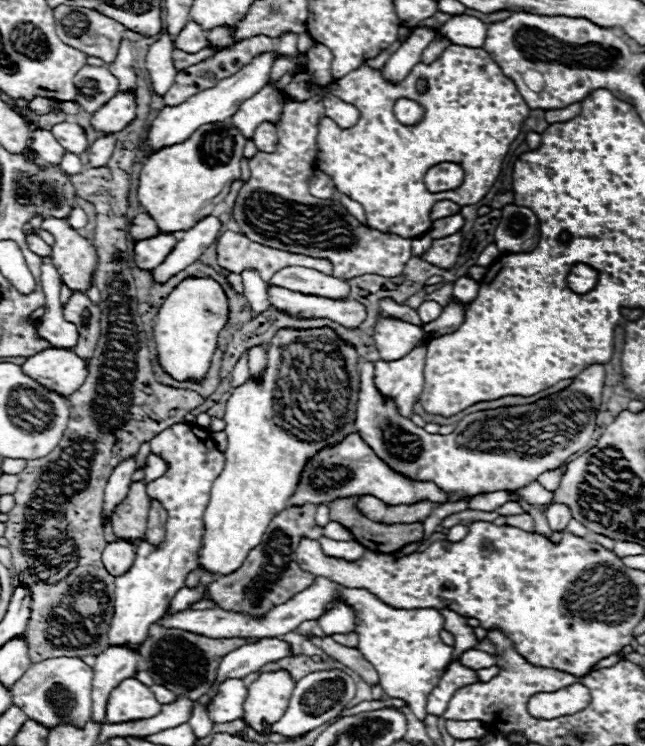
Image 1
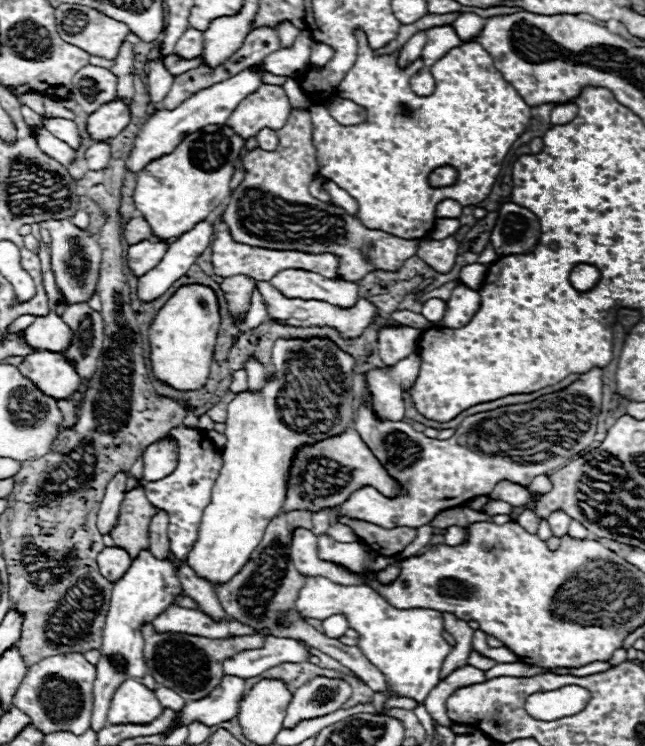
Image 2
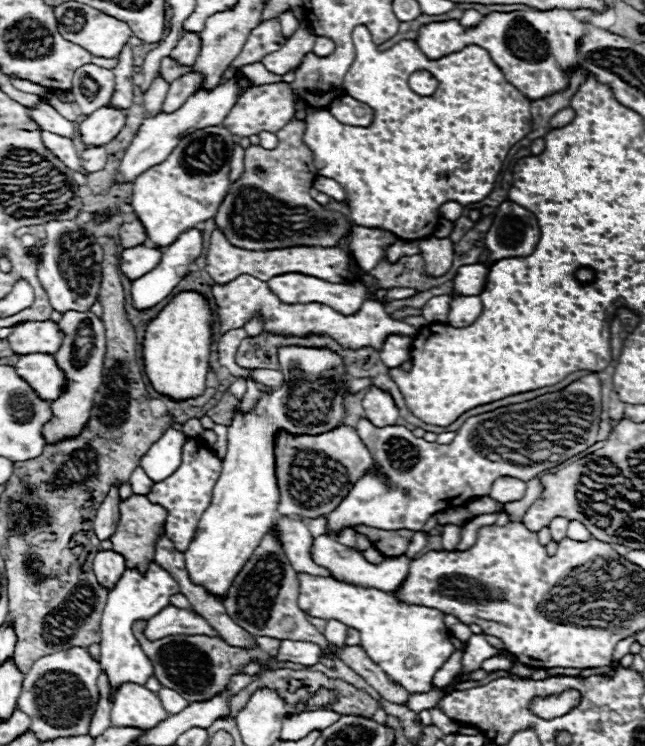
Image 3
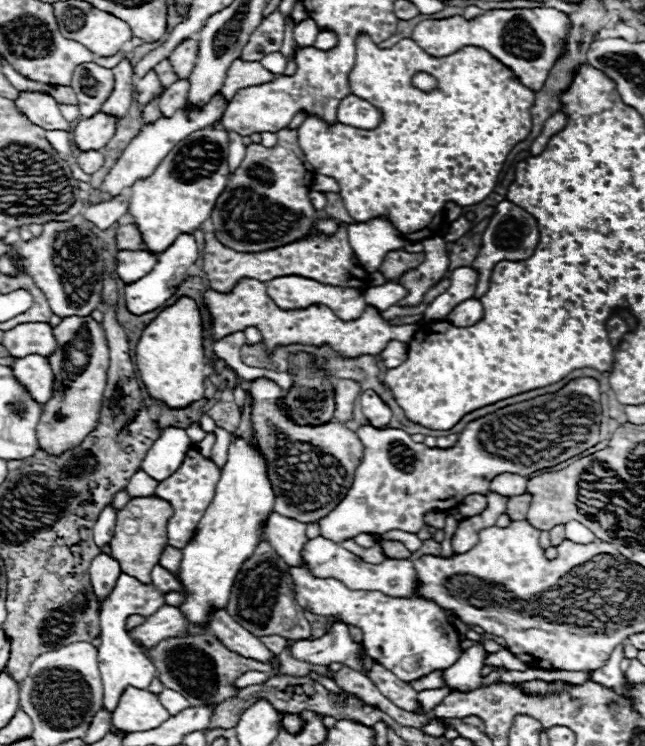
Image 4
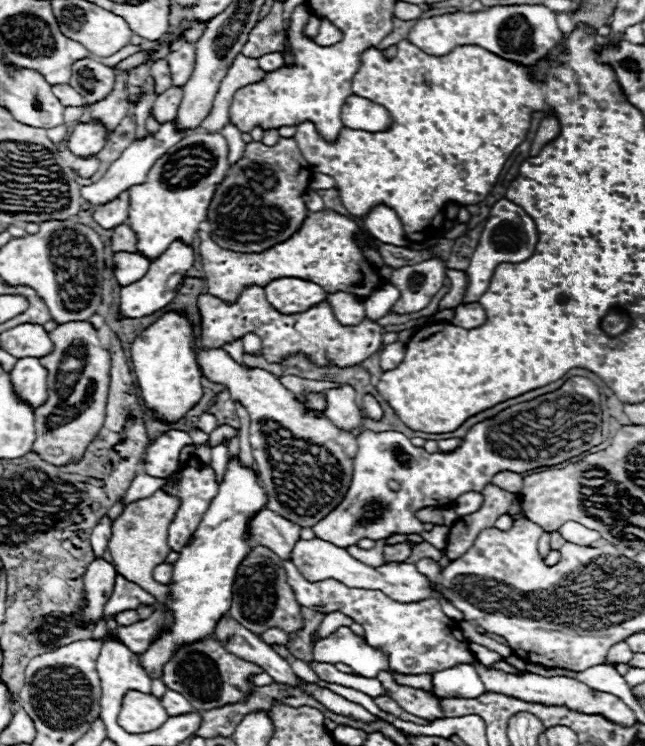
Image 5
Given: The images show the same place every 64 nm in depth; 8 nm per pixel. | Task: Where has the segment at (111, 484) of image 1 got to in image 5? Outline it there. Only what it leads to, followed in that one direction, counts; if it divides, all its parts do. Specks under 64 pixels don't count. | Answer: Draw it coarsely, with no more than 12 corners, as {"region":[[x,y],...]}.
{"region":[[108,516],[98,522],[90,536],[96,558],[106,552],[112,536]]}

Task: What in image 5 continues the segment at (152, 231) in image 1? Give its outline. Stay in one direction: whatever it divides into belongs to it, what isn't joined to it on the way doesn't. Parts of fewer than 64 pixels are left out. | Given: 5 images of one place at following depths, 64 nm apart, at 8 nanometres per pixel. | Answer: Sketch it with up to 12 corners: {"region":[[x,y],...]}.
{"region":[[128,224],[114,228],[112,250],[136,252],[136,236]]}

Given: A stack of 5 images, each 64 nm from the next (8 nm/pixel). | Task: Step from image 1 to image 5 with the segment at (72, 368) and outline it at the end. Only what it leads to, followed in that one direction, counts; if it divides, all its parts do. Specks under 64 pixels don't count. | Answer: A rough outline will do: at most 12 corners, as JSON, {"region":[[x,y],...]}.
{"region":[[20,358],[12,386],[32,408],[48,398],[40,358]]}

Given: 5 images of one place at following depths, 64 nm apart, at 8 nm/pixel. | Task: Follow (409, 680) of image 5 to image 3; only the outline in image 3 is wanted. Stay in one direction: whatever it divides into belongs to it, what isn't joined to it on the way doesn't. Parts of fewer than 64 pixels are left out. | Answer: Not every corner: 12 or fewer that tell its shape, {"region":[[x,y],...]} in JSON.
{"region":[[464,648],[434,674],[433,687],[446,686],[462,670]]}

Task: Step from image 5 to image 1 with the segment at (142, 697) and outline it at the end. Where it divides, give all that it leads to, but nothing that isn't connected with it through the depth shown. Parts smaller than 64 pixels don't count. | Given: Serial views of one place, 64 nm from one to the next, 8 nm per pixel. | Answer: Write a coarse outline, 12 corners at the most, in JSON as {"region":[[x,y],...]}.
{"region":[[136,678],[112,690],[106,722],[152,718],[160,702]]}

